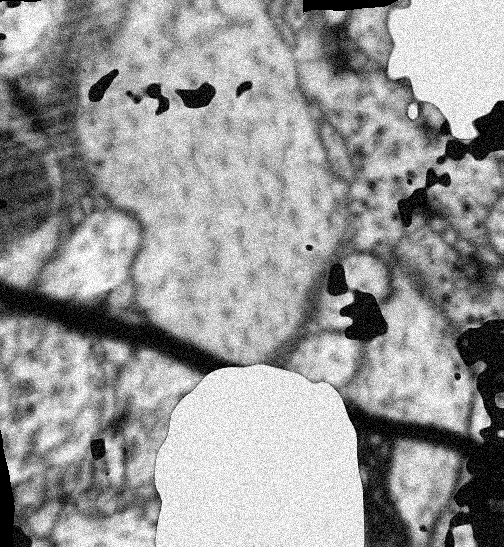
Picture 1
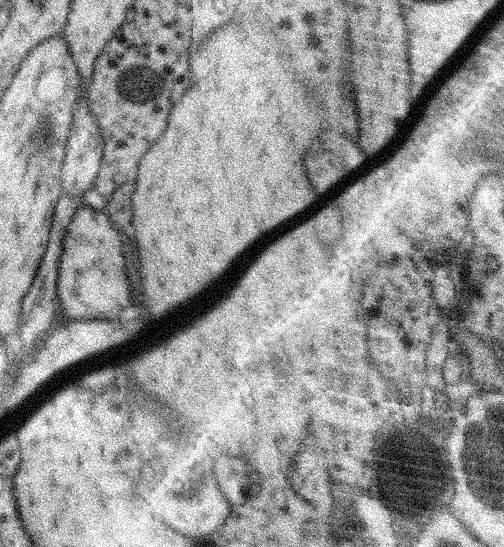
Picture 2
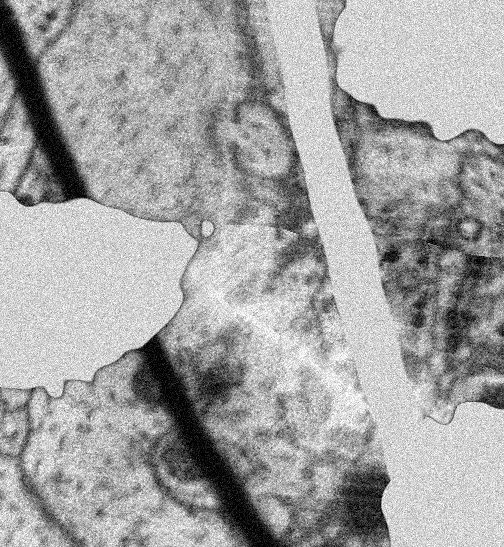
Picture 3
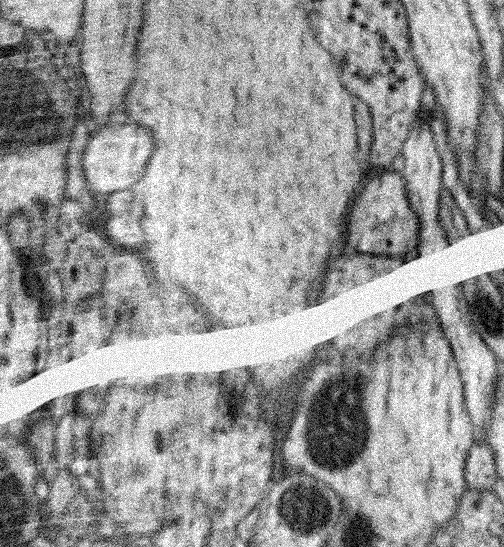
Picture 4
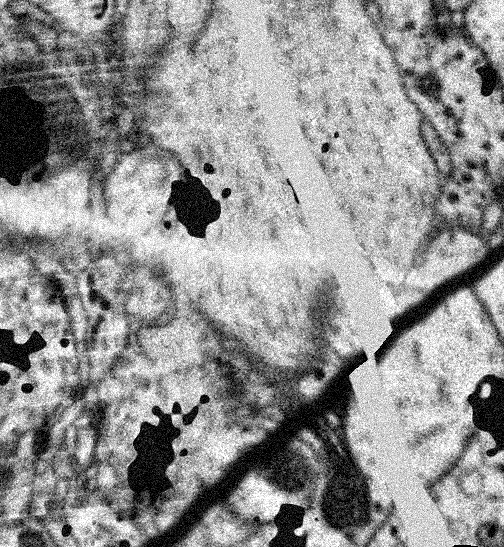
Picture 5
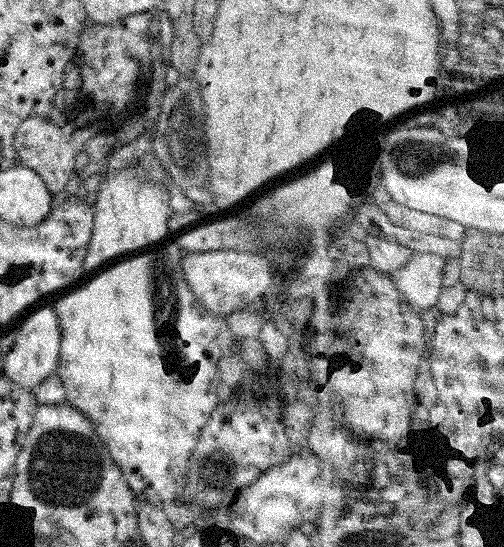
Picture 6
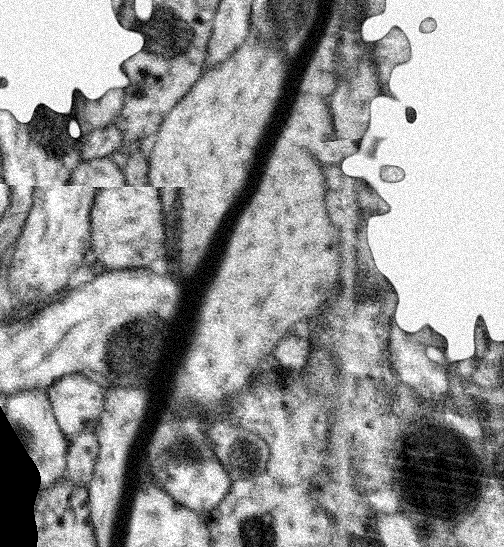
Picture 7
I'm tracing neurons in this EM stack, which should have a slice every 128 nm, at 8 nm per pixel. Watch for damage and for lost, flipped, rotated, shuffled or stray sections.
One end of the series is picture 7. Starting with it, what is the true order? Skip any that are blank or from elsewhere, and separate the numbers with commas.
7, 2, 3, 4, 5, 1, 6

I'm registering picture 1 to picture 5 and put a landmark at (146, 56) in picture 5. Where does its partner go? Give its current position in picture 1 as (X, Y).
(104, 108)

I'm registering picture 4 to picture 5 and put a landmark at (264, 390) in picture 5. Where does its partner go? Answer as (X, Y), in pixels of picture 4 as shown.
(247, 391)

